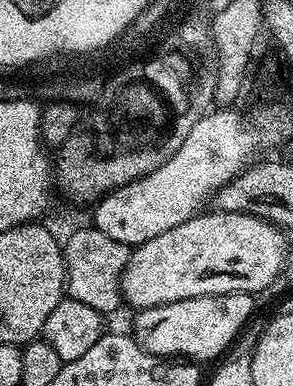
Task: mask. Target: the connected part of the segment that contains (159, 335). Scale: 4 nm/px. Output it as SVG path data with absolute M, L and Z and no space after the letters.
M239 291L225 295L190 297L186 301L174 301L157 307L145 307L135 312L136 320L133 321L130 331L139 347L155 355L179 357L184 361L201 361L200 359L216 361L231 348L233 343L239 340L242 332L247 328L244 326L247 325L248 318L252 315L252 299L253 296L249 292Z

